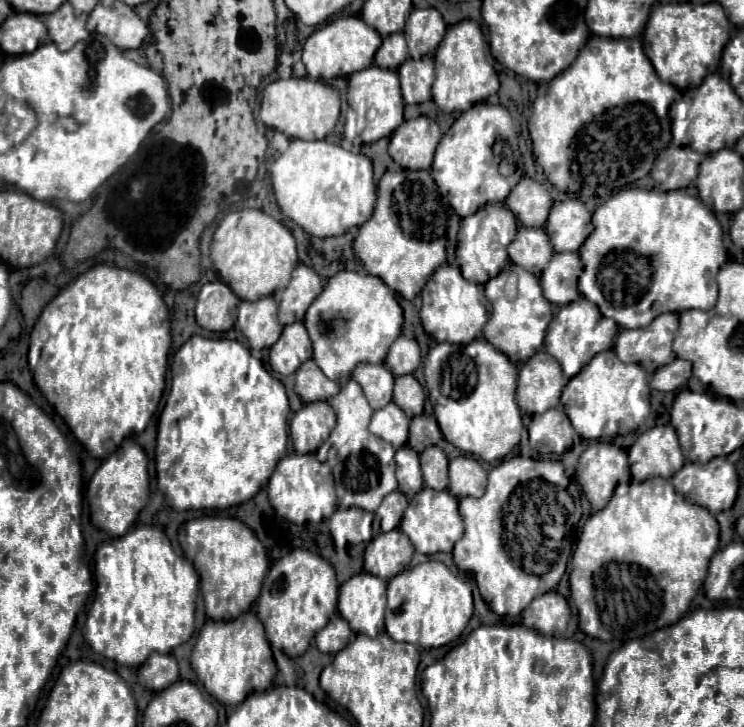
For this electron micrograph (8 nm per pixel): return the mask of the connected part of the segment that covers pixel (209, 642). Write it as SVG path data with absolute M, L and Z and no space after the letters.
M250 611L232 621L208 619L198 633L190 665L198 679L204 683L206 691L224 705L238 705L246 699L250 691L268 689L277 672L264 627Z

